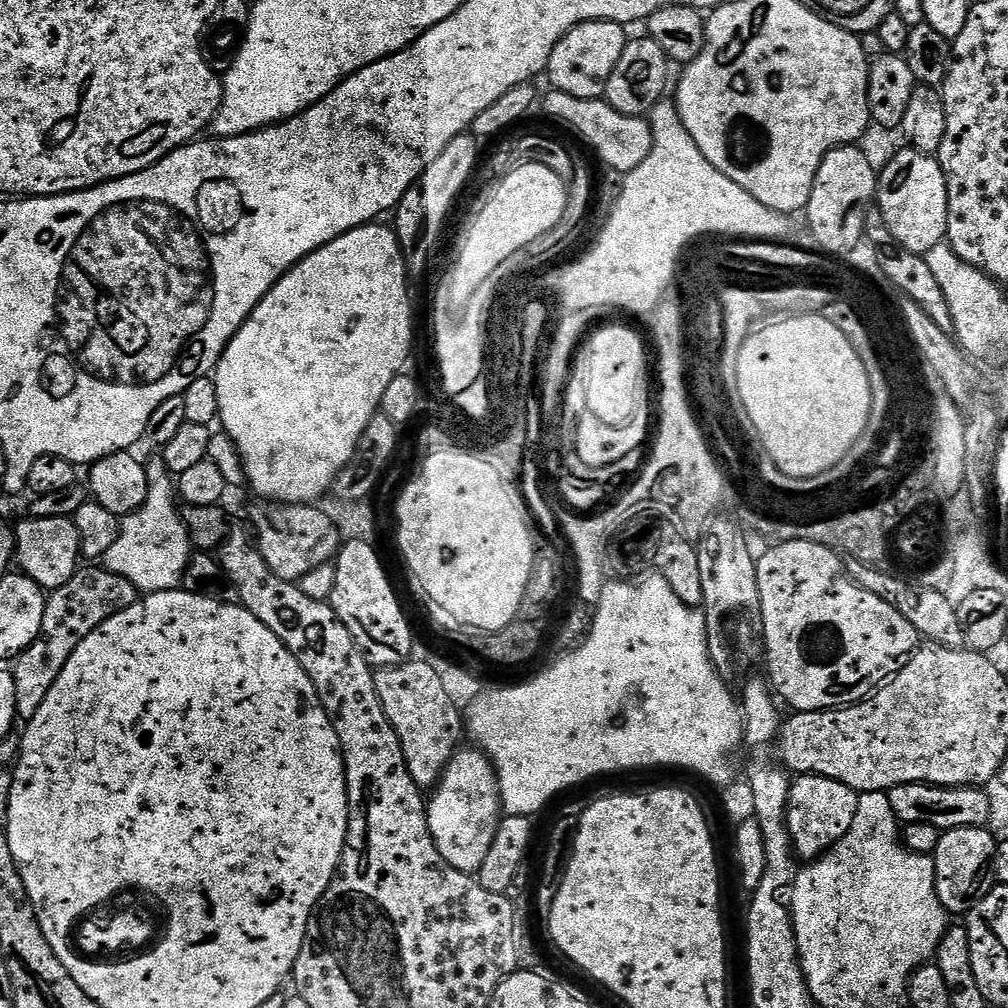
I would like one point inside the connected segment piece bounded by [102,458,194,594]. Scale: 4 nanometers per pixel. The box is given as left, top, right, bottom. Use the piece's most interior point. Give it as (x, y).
(151, 551)

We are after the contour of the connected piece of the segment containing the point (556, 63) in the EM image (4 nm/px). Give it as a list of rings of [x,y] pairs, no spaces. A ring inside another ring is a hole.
[[[595,20],[571,28],[554,47],[548,59],[546,77],[551,87],[558,92],[565,92],[574,98],[583,100],[599,100],[603,97],[604,88],[608,84],[614,66],[618,66],[618,58],[622,58],[622,50],[628,44],[630,36],[626,34],[625,25]]]

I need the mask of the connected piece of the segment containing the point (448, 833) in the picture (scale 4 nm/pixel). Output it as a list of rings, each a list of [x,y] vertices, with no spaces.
[[[459,749],[444,770],[433,798],[426,806],[428,828],[442,858],[468,875],[479,873],[493,845],[494,834],[502,819],[500,788],[495,769],[479,749]]]

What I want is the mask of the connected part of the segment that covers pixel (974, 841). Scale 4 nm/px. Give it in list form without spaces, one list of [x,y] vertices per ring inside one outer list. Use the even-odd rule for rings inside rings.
[[[987,827],[949,828],[941,831],[934,859],[936,861],[936,893],[945,912],[967,914],[982,899],[984,893],[989,891],[988,879],[991,881],[994,876],[992,863],[996,857],[997,843],[997,837]]]

